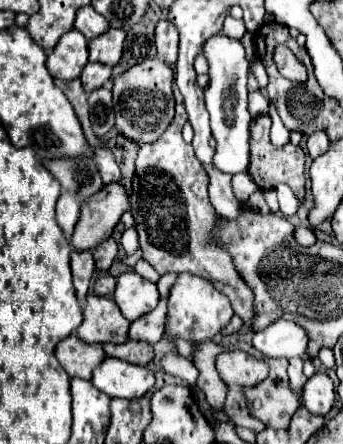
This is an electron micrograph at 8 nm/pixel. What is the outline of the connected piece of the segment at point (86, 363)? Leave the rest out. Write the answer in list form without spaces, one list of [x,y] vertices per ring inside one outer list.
[[[72,332],[56,346],[56,358],[68,376],[90,380],[92,370],[106,358],[106,354],[100,344],[86,344]]]

